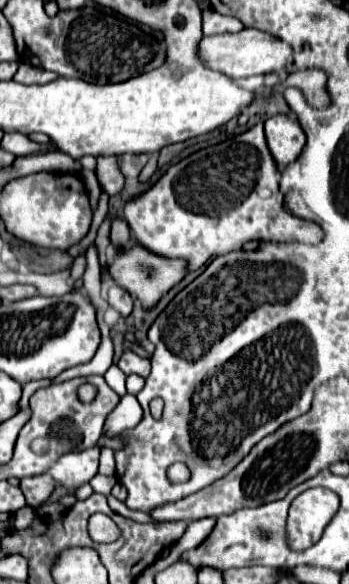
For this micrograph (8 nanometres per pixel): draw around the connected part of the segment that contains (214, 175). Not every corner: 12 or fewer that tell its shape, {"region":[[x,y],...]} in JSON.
{"region":[[262,123],[126,201],[196,271],[246,241],[320,243],[288,213]]}

